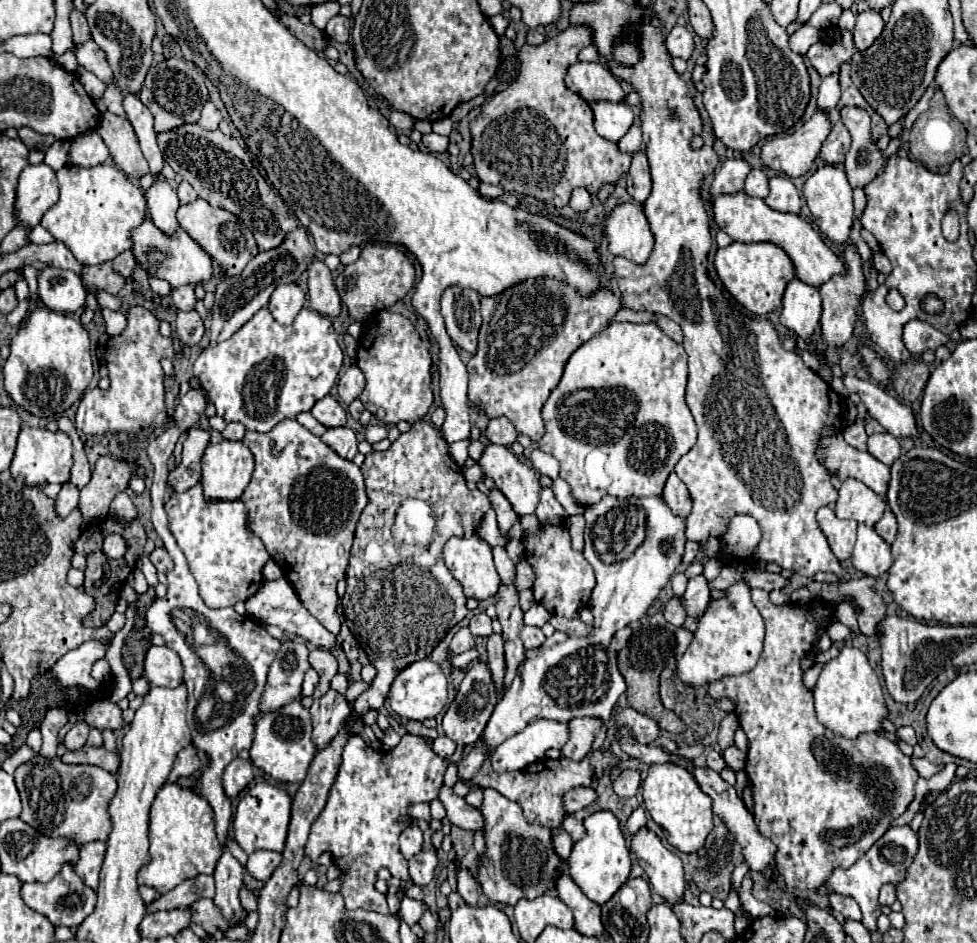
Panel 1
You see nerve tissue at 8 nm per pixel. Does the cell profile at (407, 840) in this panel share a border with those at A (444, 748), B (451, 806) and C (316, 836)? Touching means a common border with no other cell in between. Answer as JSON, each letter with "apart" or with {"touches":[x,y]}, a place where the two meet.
{"A":"apart","B":"apart","C":{"touches":[399,846]}}

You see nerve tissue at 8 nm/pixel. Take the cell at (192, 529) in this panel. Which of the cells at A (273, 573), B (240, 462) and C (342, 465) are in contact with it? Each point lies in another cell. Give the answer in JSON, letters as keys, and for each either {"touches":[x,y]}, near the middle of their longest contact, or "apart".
{"A":{"touches":[263,567]},"B":{"touches":[214,501]},"C":{"touches":[251,531]}}

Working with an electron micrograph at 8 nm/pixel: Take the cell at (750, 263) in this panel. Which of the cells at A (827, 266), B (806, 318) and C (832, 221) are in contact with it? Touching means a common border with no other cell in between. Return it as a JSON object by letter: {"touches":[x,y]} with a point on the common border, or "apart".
{"A":{"touches":[775,245]},"B":{"touches":[783,293]},"C":"apart"}

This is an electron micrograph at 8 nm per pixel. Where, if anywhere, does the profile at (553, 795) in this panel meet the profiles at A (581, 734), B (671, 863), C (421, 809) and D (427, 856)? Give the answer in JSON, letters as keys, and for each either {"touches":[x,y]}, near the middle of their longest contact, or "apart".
{"A":{"touches":[573,760]},"B":"apart","C":"apart","D":"apart"}

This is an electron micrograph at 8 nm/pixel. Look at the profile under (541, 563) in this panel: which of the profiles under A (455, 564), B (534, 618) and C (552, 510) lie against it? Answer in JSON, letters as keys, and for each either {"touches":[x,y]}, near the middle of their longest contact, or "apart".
{"A":"apart","B":{"touches":[544,607]},"C":{"touches":[553,524]}}

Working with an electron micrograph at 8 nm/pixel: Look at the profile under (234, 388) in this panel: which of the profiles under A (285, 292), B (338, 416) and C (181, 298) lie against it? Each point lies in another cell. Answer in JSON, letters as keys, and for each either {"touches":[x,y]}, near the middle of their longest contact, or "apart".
{"A":{"touches":[282,323]},"B":{"touches":[318,399]},"C":"apart"}

